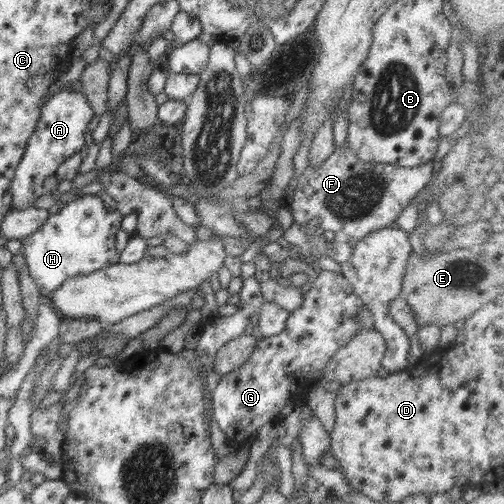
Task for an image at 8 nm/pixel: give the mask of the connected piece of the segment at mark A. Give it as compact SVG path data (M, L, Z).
M63 89L47 100L41 108L41 114L34 133L14 172L11 184L13 202L11 210L25 210L33 207L34 201L43 194L44 179L58 170L66 158L76 152L86 150L86 128L94 118L94 112L82 93Z

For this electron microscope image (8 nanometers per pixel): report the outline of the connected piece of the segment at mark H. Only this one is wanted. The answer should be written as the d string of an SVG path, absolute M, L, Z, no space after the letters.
M73 196L67 197L67 201L62 210L55 214L49 214L47 220L36 232L22 239L21 248L26 255L26 267L28 267L30 277L34 279L39 293L43 297L46 297L50 292L54 292L54 290L58 290L65 280L102 270L107 266L118 263L120 258L116 250L116 232L118 232L119 224L122 224L125 217L117 210L113 212L108 210L100 196Z

